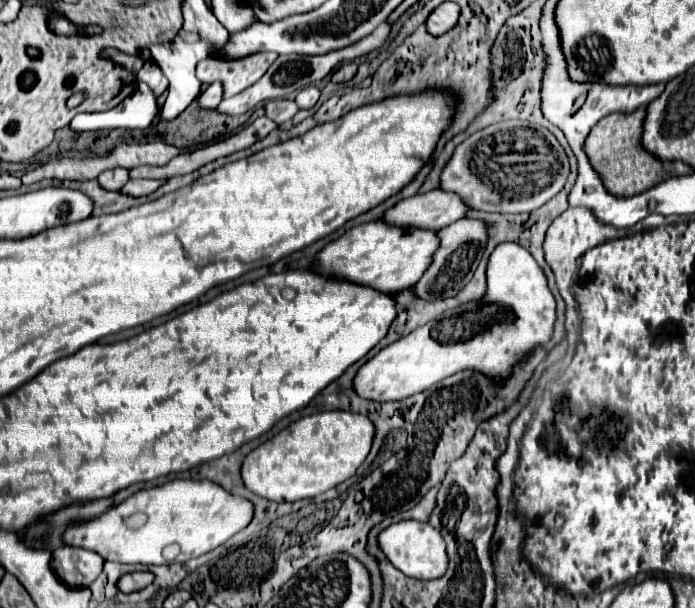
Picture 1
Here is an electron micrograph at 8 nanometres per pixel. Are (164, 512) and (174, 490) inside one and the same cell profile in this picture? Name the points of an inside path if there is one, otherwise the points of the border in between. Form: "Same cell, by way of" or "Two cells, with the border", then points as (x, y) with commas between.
Same cell, by way of (164, 501)

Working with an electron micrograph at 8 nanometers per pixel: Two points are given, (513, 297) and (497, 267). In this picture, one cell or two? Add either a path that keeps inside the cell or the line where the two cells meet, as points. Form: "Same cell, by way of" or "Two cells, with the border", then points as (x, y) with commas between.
Same cell, by way of (512, 297)

